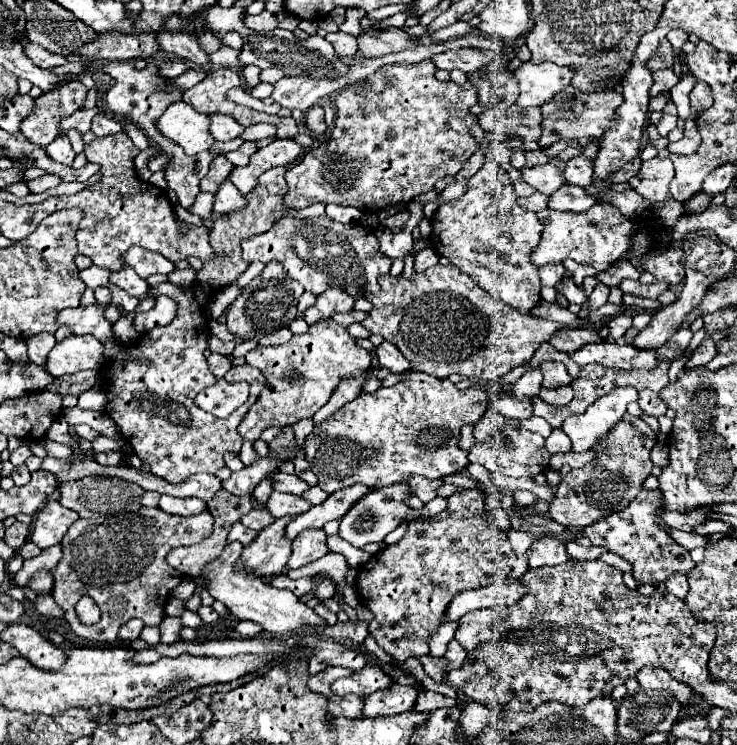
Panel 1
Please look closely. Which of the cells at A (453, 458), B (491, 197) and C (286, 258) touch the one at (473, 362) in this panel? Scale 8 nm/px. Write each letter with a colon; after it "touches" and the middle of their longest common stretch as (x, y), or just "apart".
A: touches (429, 374)
B: touches (487, 290)
C: touches (378, 284)

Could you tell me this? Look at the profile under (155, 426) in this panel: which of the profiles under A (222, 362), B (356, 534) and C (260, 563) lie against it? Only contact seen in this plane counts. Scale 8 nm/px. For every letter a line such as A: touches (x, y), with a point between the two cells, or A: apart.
A: touches (210, 369)
B: apart
C: apart

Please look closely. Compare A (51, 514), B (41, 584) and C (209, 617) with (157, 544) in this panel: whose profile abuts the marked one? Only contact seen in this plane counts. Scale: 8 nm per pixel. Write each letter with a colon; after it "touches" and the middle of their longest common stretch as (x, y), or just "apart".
A: touches (67, 530)
B: touches (52, 582)
C: apart

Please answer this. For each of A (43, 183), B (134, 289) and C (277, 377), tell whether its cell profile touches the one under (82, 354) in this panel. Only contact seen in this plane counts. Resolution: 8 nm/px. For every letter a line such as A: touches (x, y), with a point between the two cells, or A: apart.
A: apart
B: apart
C: apart

